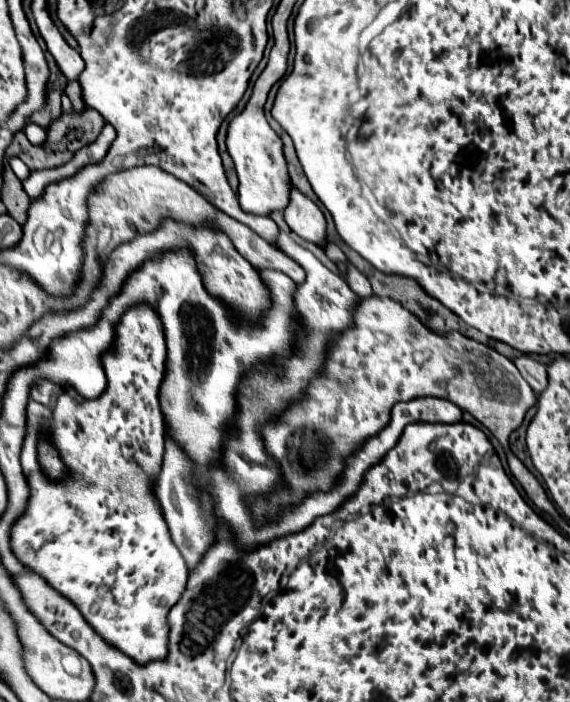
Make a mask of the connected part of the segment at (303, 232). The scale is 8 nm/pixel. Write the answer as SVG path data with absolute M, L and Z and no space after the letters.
M291 185L291 199L283 211L287 225L311 243L325 241L325 217L321 209L305 197L295 185Z

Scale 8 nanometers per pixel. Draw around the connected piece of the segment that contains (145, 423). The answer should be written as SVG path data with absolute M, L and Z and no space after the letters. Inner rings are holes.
M135 303L121 315L121 319L119 319L119 323L115 327L117 327L115 343L113 343L113 347L109 351L105 351L101 355L101 365L103 365L103 371L107 375L107 389L103 391L101 397L97 397L97 399L83 399L83 397L79 397L75 393L75 389L51 383L47 379L37 379L35 385L31 387L31 391L29 391L29 409L51 411L51 415L47 415L47 431L51 431L51 439L55 441L55 447L59 449L61 459L67 463L69 477L67 477L67 483L63 483L63 485L47 481L47 477L43 477L43 471L39 469L39 463L37 463L37 447L27 447L27 455L23 455L21 467L23 467L25 479L29 483L29 501L27 501L21 517L11 525L11 551L27 569L31 569L37 575L41 575L55 591L59 591L73 605L77 605L77 609L83 613L83 619L87 619L87 623L91 623L95 633L101 635L101 639L105 643L115 645L115 649L119 649L121 653L131 657L137 665L147 665L151 661L163 661L167 657L167 653L169 653L169 647L167 647L167 643L169 643L167 611L171 611L171 607L177 603L179 595L183 595L183 587L187 587L189 571L187 571L187 565L183 563L183 557L181 557L179 549L171 541L167 523L165 523L163 513L159 509L159 503L155 501L155 495L151 491L151 479L155 479L155 475L157 475L157 471L161 467L161 459L163 459L163 433L165 433L163 413L161 413L161 407L159 407L159 385L163 381L165 359L167 359L163 323L159 319L159 313L149 303Z

